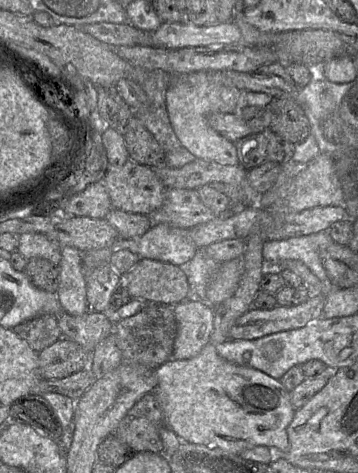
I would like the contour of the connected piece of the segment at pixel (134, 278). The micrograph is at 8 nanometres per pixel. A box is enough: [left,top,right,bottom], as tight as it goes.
[123,258,189,305]

